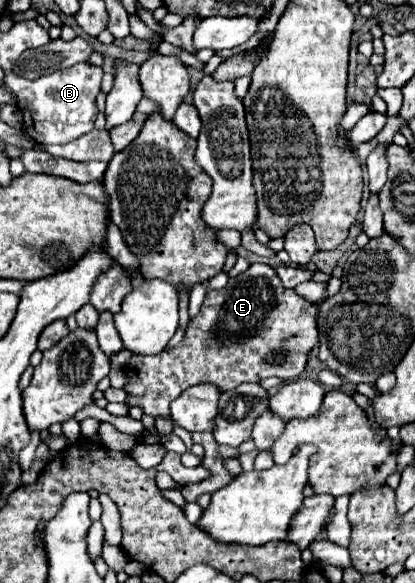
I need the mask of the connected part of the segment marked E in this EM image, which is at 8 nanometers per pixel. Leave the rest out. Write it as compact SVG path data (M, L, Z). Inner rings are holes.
M251 264L237 278L229 278L225 288L207 292L199 314L189 320L187 334L177 346L165 348L161 354L155 356L133 354L129 358L123 368L127 376L123 390L129 392L127 406L139 406L149 416L171 418L170 404L173 398L177 398L185 388L195 384L213 384L221 392L227 392L243 382L261 382L269 376L277 376L281 380L295 380L305 370L311 348L319 342L315 322L317 312L319 308L315 304L309 304L293 290L283 288L271 266Z

